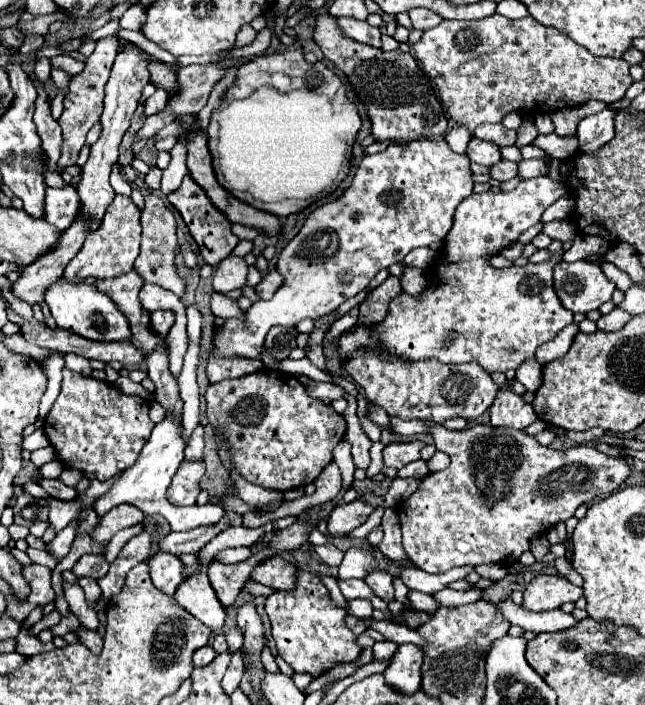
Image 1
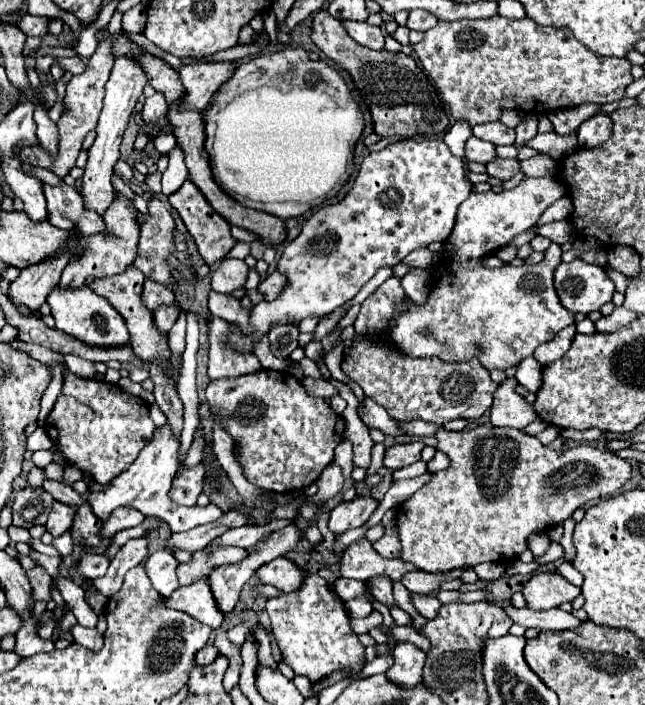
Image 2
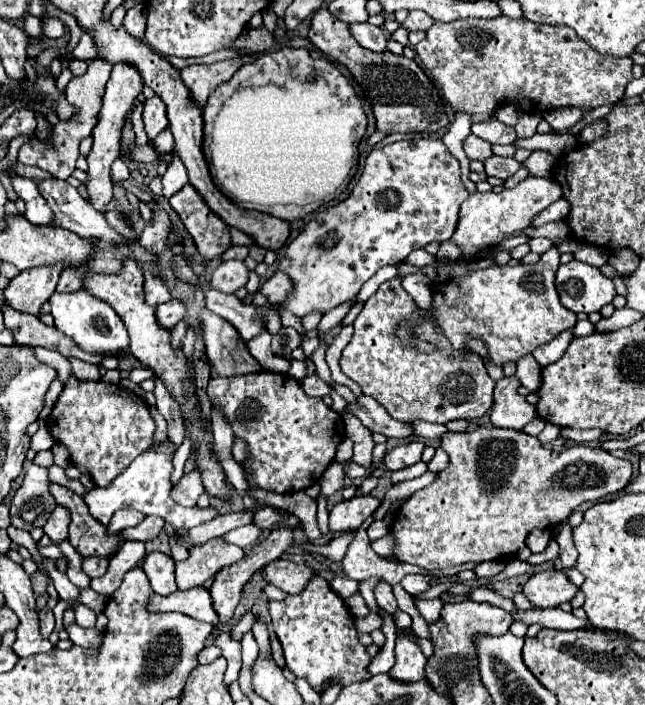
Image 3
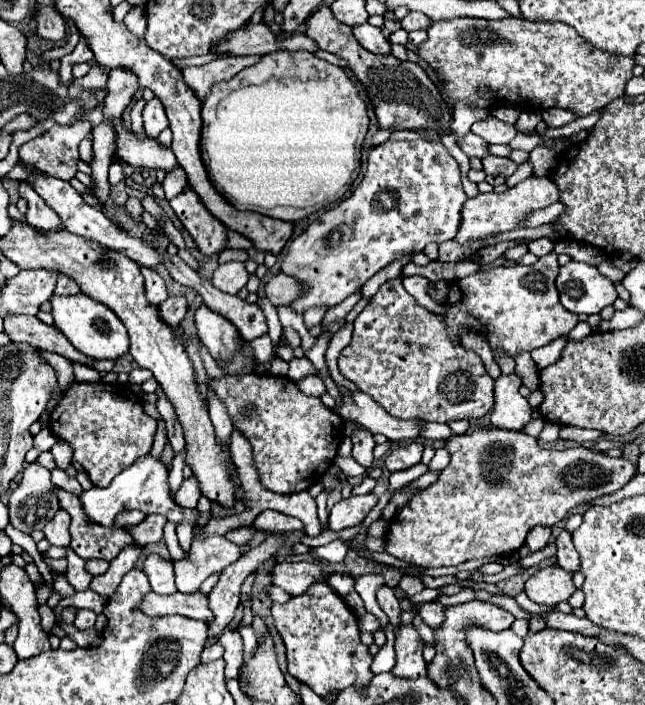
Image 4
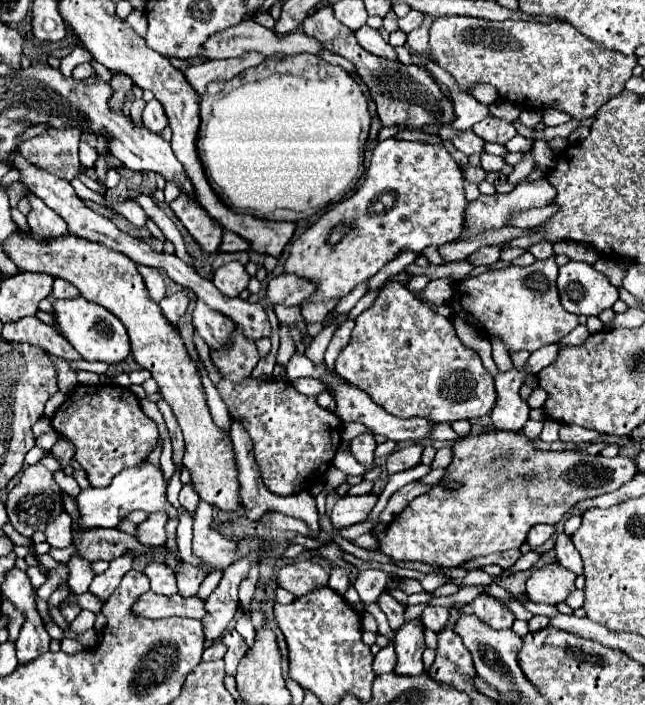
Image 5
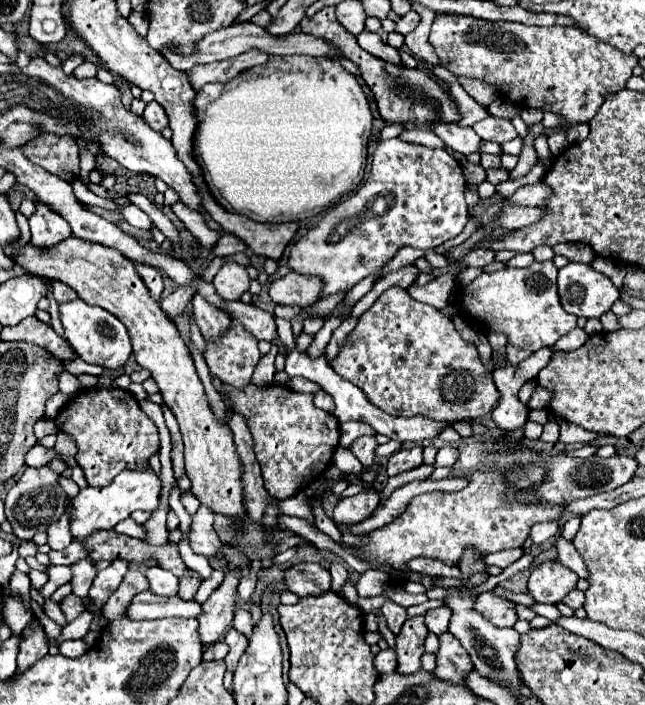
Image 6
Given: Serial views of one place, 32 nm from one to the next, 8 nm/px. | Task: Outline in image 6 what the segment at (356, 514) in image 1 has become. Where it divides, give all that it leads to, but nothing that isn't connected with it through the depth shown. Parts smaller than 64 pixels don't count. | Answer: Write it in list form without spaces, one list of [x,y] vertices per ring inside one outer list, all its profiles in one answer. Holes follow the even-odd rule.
[[[360,492],[352,498],[342,498],[334,508],[334,522],[358,524],[366,520],[380,504],[380,492]]]

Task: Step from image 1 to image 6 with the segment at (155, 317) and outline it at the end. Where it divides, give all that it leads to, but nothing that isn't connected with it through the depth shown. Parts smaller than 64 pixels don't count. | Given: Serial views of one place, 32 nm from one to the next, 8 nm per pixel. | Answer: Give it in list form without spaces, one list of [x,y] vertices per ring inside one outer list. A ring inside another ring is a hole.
[[[192,284],[178,286],[168,298],[160,300],[160,306],[168,314],[168,318],[174,318],[174,316],[184,312],[186,304],[192,300],[192,294],[196,294],[196,286],[192,286]]]

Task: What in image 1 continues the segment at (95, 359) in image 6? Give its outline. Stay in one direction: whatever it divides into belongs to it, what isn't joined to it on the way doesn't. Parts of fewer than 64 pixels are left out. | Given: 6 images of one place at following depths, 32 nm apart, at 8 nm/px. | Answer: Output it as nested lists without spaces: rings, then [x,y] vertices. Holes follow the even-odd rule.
[[[58,280],[56,284],[48,288],[46,304],[50,306],[56,326],[62,330],[68,330],[72,334],[86,336],[88,340],[98,340],[98,342],[130,340],[130,326],[128,326],[126,316],[114,306],[114,302],[106,294],[98,292],[92,282],[70,284],[70,282]]]

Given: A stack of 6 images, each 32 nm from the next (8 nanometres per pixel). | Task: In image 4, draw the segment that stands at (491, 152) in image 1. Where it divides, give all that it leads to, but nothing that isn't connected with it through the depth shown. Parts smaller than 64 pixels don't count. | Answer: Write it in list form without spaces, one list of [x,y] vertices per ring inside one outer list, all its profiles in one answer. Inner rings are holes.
[[[468,132],[464,138],[460,138],[460,140],[458,140],[458,146],[460,146],[460,150],[462,150],[468,158],[472,158],[472,156],[482,158],[482,156],[488,154],[488,150],[486,150],[488,144],[486,144],[480,136],[476,136],[476,134],[472,134],[472,132]]]

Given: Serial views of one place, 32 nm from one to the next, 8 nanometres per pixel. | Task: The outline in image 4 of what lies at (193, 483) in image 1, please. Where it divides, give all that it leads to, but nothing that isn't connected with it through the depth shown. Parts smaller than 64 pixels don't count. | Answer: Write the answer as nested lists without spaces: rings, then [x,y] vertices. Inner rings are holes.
[[[192,476],[192,478],[188,478],[188,480],[182,482],[182,488],[180,488],[178,494],[176,494],[176,502],[178,502],[182,508],[196,508],[198,498],[200,498],[198,482],[196,482],[194,476]]]

